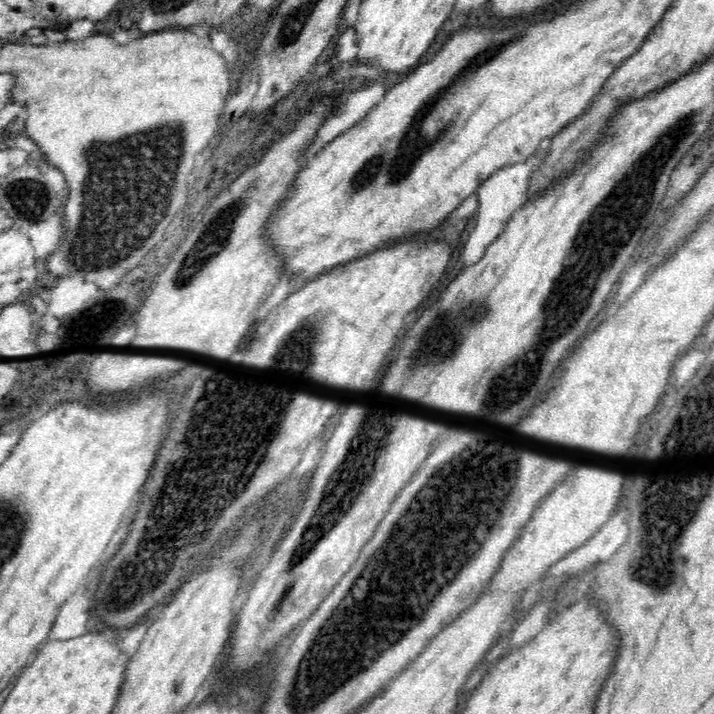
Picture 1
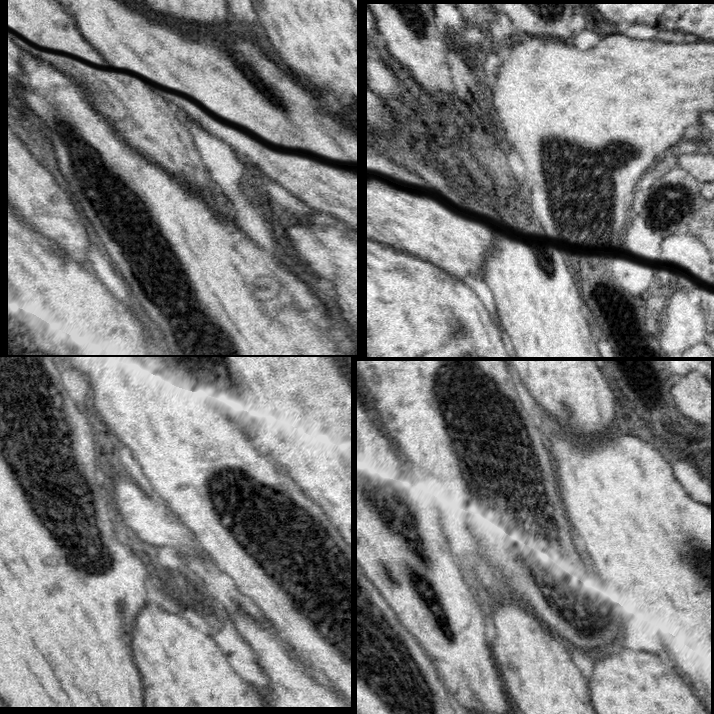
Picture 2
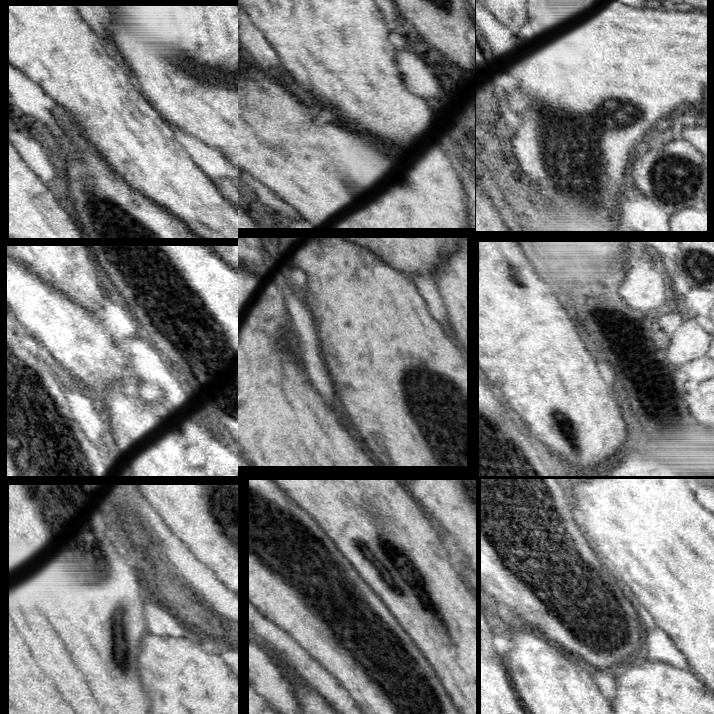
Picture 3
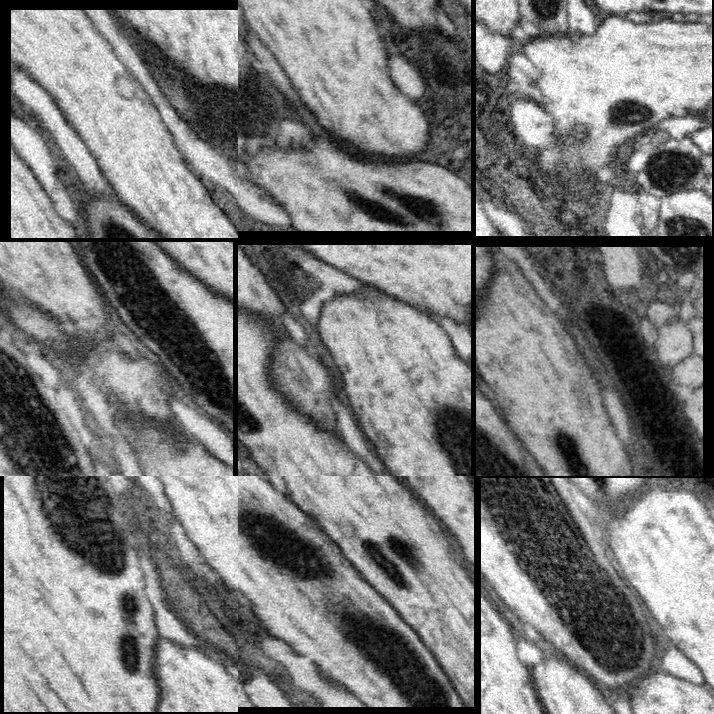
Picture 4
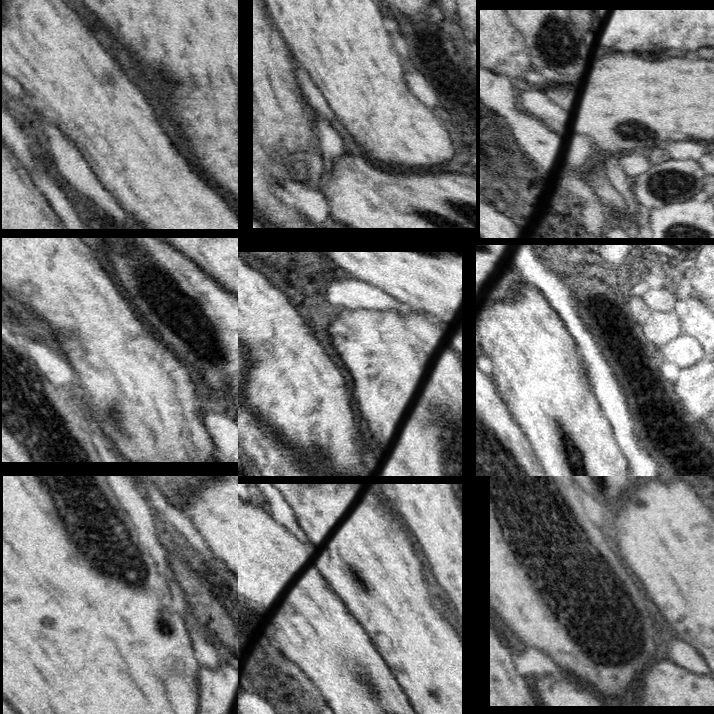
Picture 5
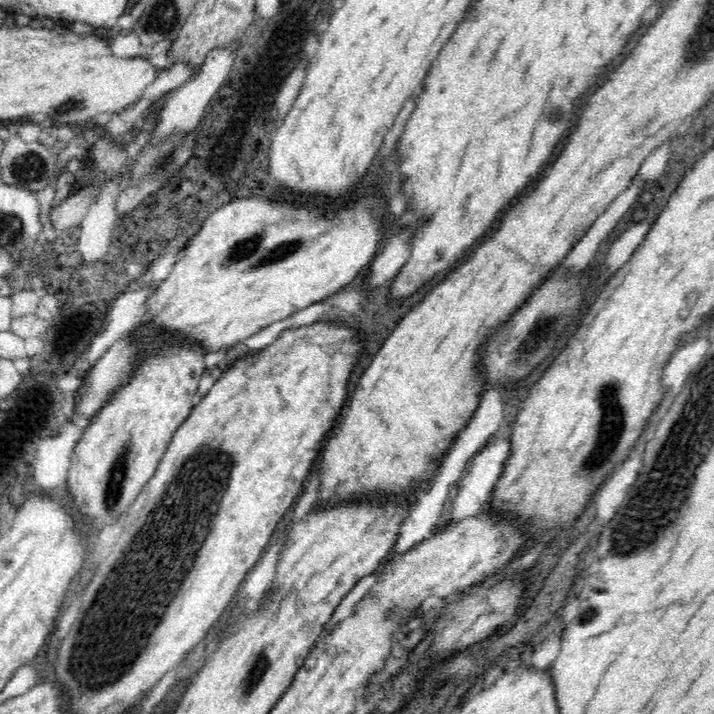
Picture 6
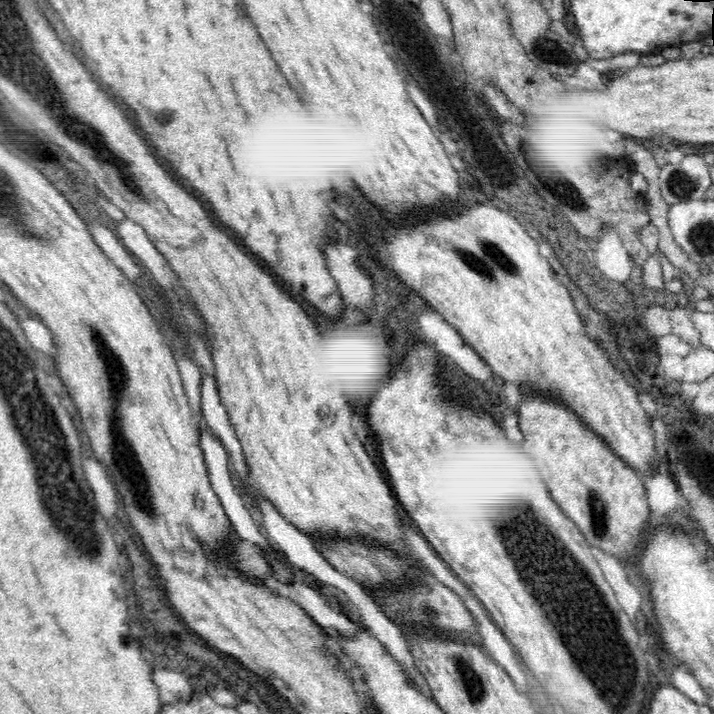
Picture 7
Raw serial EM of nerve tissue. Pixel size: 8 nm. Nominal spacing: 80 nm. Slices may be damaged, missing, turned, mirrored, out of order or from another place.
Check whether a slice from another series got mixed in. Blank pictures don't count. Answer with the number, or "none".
none

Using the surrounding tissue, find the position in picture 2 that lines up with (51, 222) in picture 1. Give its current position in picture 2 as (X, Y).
(644, 229)

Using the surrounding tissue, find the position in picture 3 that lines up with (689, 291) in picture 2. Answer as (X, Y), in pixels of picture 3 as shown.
(700, 312)

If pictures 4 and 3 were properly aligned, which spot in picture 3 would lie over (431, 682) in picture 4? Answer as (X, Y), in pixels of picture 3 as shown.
(424, 695)

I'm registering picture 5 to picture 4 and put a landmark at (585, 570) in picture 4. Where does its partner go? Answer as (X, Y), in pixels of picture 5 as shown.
(578, 553)

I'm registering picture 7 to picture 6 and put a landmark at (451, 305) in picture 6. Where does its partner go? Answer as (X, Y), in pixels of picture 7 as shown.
(260, 290)

